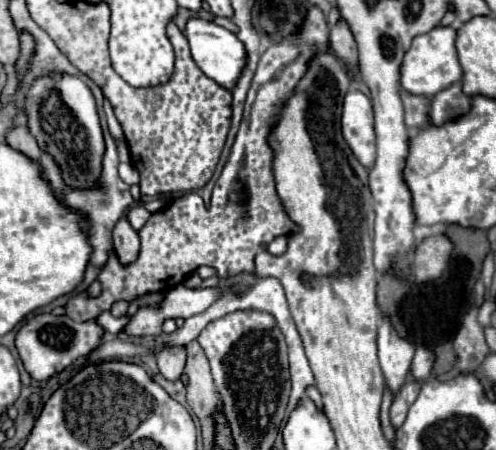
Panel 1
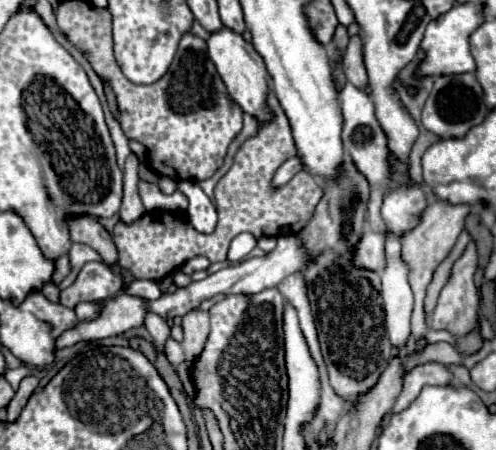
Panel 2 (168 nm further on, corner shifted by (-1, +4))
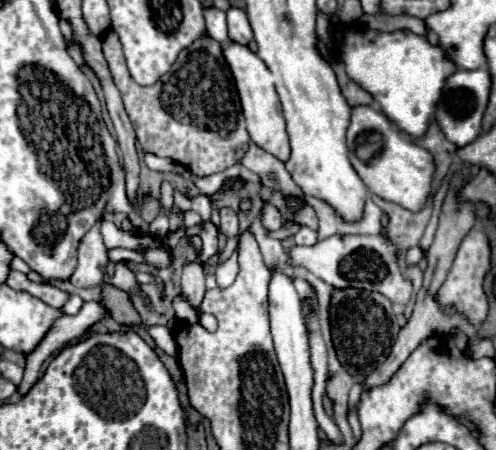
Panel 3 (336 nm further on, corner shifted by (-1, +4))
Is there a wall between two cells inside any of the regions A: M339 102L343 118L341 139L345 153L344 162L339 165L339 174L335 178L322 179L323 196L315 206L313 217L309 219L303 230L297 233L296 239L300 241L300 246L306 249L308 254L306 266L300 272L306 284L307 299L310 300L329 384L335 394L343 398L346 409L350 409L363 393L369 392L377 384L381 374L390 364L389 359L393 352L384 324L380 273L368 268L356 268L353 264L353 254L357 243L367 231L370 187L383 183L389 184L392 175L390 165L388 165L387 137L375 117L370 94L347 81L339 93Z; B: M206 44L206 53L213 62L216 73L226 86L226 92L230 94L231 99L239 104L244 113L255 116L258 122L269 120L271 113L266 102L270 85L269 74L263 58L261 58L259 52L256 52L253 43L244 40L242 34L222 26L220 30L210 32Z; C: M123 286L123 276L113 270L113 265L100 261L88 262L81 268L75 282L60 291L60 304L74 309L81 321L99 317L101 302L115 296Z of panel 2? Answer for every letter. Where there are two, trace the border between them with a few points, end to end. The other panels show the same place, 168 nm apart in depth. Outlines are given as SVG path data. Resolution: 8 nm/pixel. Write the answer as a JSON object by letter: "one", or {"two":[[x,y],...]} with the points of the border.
{"A":{"two":[[345,155],[349,156],[358,171],[371,185]]},"B":"one","C":{"two":[[99,303],[82,301],[74,309]]}}

